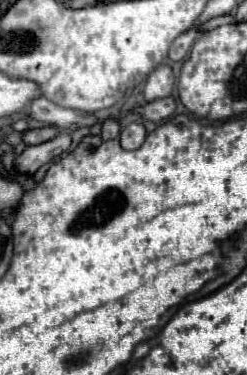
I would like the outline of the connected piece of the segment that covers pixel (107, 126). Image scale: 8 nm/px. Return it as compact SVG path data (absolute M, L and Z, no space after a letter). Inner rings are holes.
M108 119L102 123L102 139L108 141L108 139L116 139L120 133L120 125L114 121L114 119Z

